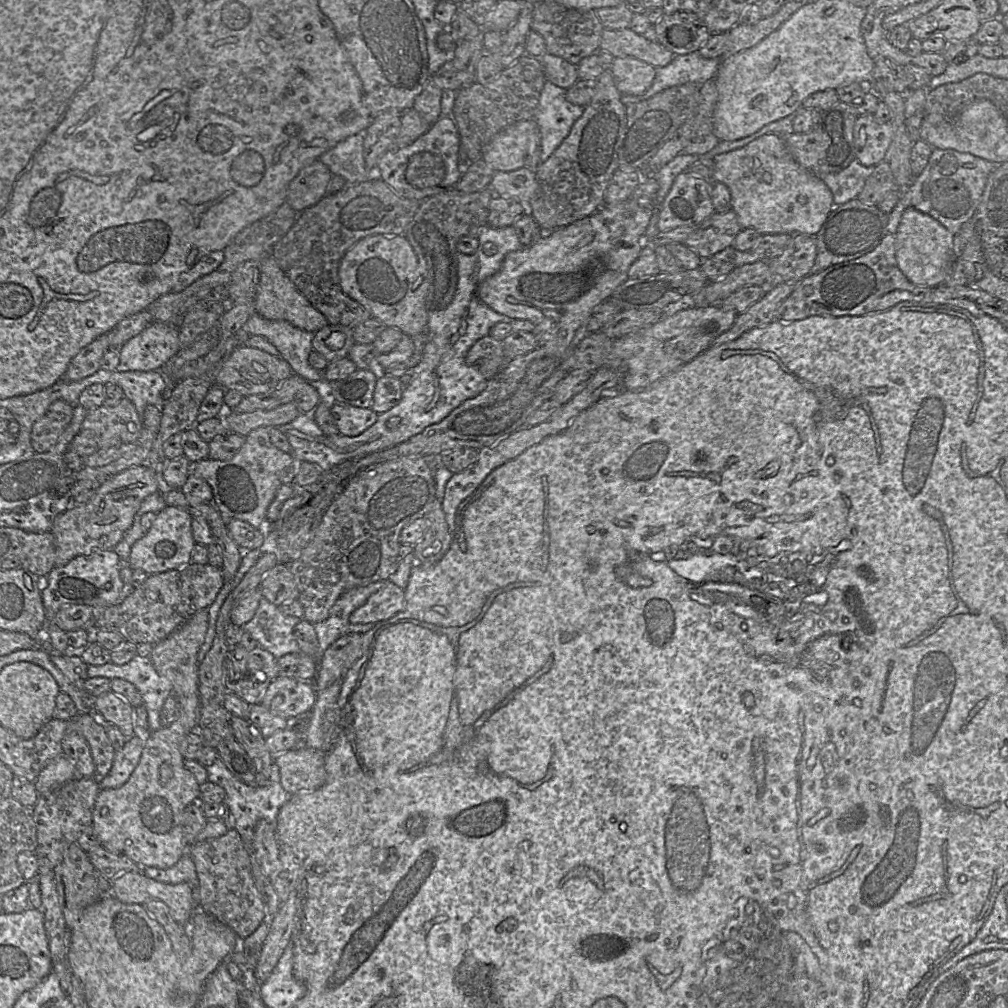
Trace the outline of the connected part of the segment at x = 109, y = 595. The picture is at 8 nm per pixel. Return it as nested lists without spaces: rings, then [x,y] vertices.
[[[94,550],[89,555],[76,556],[62,566],[55,566],[47,575],[47,586],[41,592],[48,622],[49,639],[54,652],[63,654],[68,648],[67,632],[60,629],[54,618],[65,605],[88,605],[95,609],[106,609],[122,602],[124,583],[120,577],[121,560],[114,550]]]

